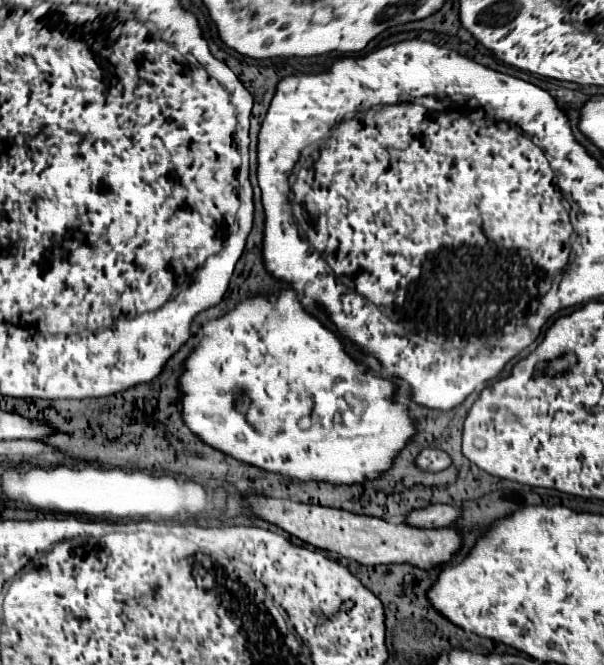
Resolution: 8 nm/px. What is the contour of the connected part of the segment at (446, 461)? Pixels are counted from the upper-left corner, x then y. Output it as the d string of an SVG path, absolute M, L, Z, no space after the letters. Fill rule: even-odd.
M423 449L417 457L417 465L423 471L443 471L451 465L451 457L441 449Z

